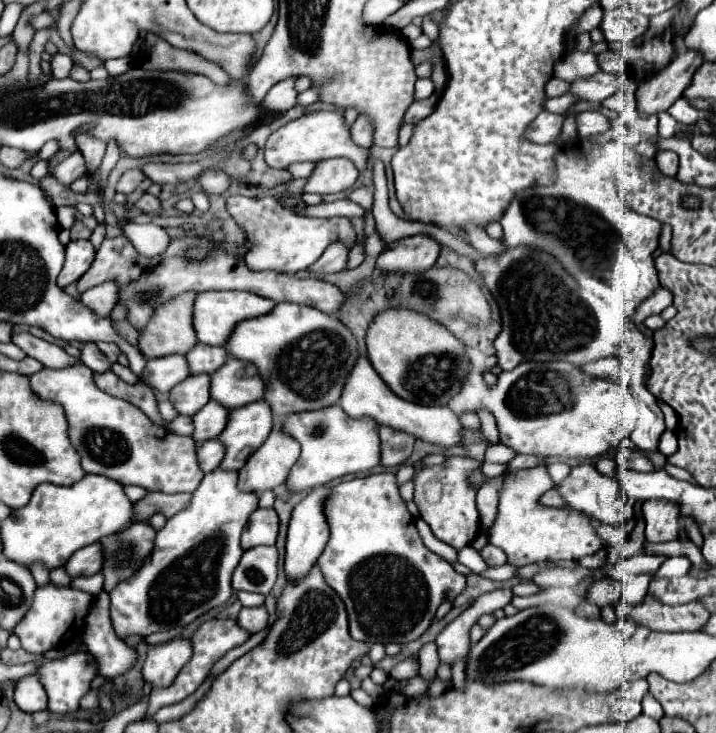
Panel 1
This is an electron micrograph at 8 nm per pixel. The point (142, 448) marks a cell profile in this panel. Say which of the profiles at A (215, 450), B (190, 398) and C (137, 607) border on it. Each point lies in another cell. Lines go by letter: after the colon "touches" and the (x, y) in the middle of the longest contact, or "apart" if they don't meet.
A: touches (197, 461)
B: apart
C: touches (198, 483)

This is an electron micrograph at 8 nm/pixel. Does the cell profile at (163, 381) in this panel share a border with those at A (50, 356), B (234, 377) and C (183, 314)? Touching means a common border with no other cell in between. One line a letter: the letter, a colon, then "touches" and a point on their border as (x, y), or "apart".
A: apart
B: apart
C: touches (165, 356)

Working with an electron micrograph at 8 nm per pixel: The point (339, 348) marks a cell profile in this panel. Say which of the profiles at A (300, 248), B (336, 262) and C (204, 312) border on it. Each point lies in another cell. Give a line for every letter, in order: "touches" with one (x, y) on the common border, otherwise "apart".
A: apart
B: apart
C: touches (244, 319)

